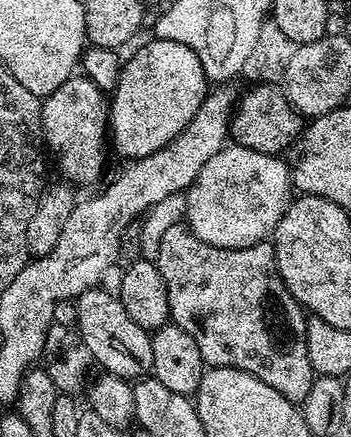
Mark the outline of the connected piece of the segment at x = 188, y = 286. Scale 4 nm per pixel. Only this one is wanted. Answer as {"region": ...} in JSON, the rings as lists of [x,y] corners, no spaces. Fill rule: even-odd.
{"region":[[[180,222],[169,226],[169,231],[161,238],[161,250],[157,250],[157,258],[154,262],[161,270],[161,278],[165,278],[167,283],[171,320],[177,326],[181,326],[181,330],[185,330],[185,334],[191,335],[193,342],[197,342],[197,350],[201,350],[201,358],[204,365],[213,368],[245,370],[249,374],[261,378],[261,382],[266,382],[268,386],[273,386],[273,390],[277,390],[277,394],[285,394],[285,398],[296,402],[301,402],[305,398],[305,394],[309,394],[309,386],[315,381],[316,377],[309,362],[309,346],[307,345],[307,321],[309,316],[305,309],[295,301],[293,294],[289,294],[289,290],[277,270],[274,243],[264,242],[254,244],[248,248],[218,248],[217,246],[209,246],[209,242],[201,242],[201,238],[194,236],[186,223]]]}

